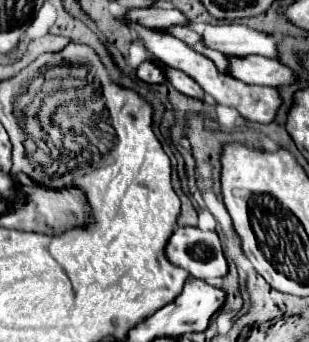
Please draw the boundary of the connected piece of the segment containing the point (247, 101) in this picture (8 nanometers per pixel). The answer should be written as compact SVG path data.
M135 26L135 30L139 32L139 40L143 42L143 46L147 48L147 52L165 62L167 66L173 66L177 70L183 70L185 74L189 74L201 88L205 94L209 94L215 102L219 104L225 104L225 106L231 106L235 108L245 120L249 122L255 122L255 124L269 124L281 104L279 100L279 94L275 88L269 88L269 86L253 86L253 84L245 84L229 74L223 74L217 70L217 66L203 54L199 54L197 50L193 50L191 46L187 46L183 40L177 40L175 36L169 36L165 32L157 32L157 30L151 30L151 28L143 28L143 26Z

